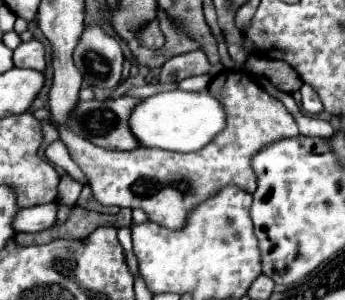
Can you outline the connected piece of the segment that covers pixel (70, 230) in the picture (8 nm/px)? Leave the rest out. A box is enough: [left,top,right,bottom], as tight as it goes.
[16,205,132,245]

